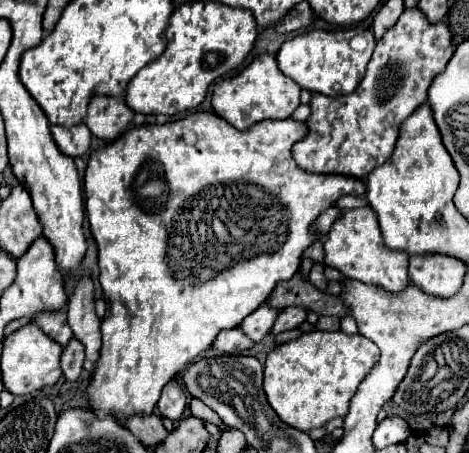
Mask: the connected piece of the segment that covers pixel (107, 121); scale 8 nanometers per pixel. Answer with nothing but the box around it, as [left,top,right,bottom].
[83,94,135,142]

